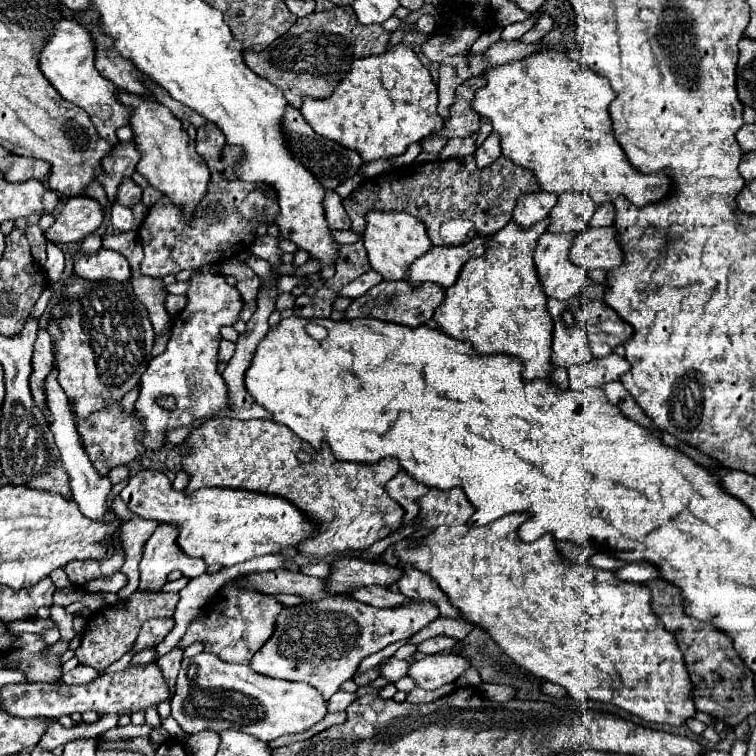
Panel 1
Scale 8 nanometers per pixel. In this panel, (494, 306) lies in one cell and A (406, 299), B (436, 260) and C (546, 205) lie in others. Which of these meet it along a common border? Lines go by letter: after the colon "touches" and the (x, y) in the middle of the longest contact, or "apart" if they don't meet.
A: touches (439, 304)
B: touches (469, 260)
C: touches (530, 225)

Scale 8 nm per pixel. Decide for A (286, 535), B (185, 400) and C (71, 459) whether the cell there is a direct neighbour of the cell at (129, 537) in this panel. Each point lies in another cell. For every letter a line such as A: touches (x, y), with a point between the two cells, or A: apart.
A: touches (134, 512)
B: apart
C: touches (112, 510)

